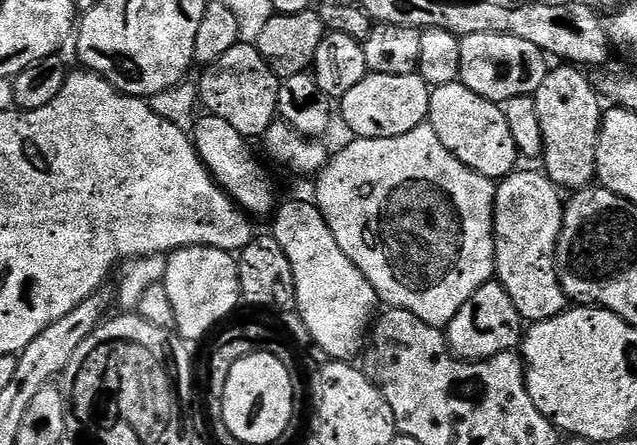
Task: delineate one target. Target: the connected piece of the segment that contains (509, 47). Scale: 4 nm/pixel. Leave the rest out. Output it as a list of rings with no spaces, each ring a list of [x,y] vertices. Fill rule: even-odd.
[[[473,33],[462,36],[461,69],[458,82],[464,83],[473,93],[485,97],[491,103],[508,103],[513,97],[534,96],[535,90],[545,81],[549,70],[548,56],[537,45],[521,37],[509,37],[505,33]]]

